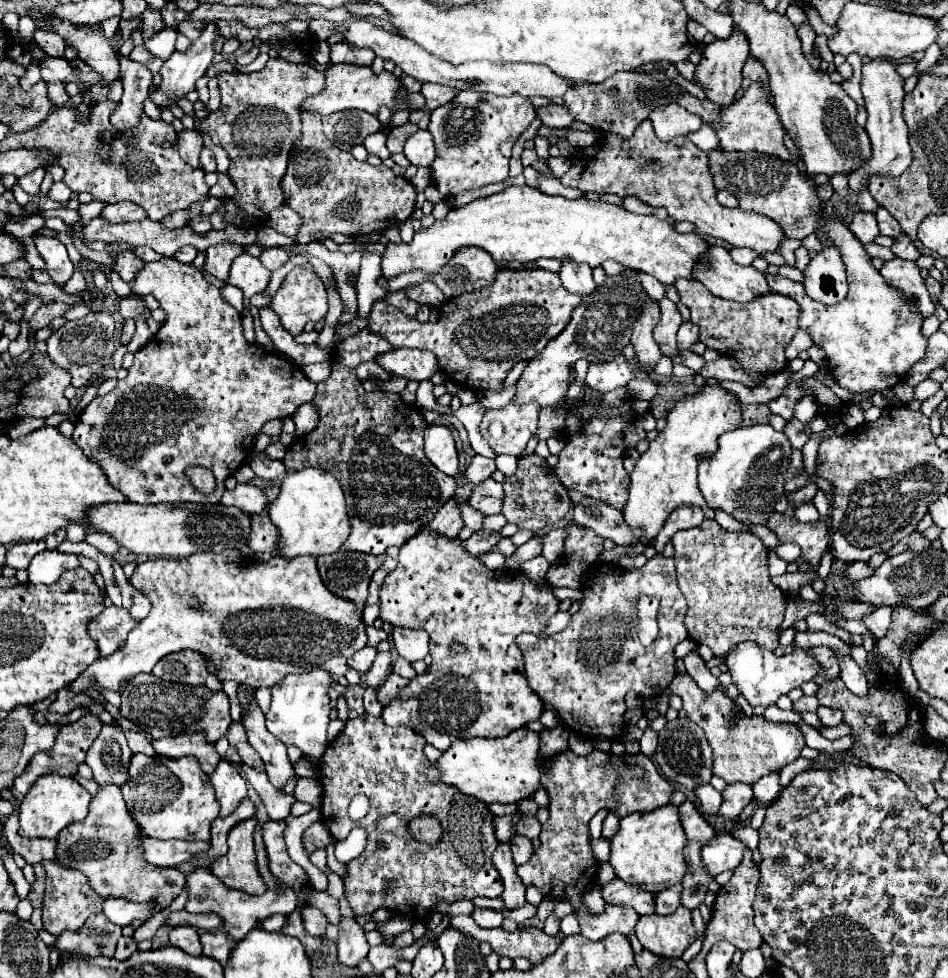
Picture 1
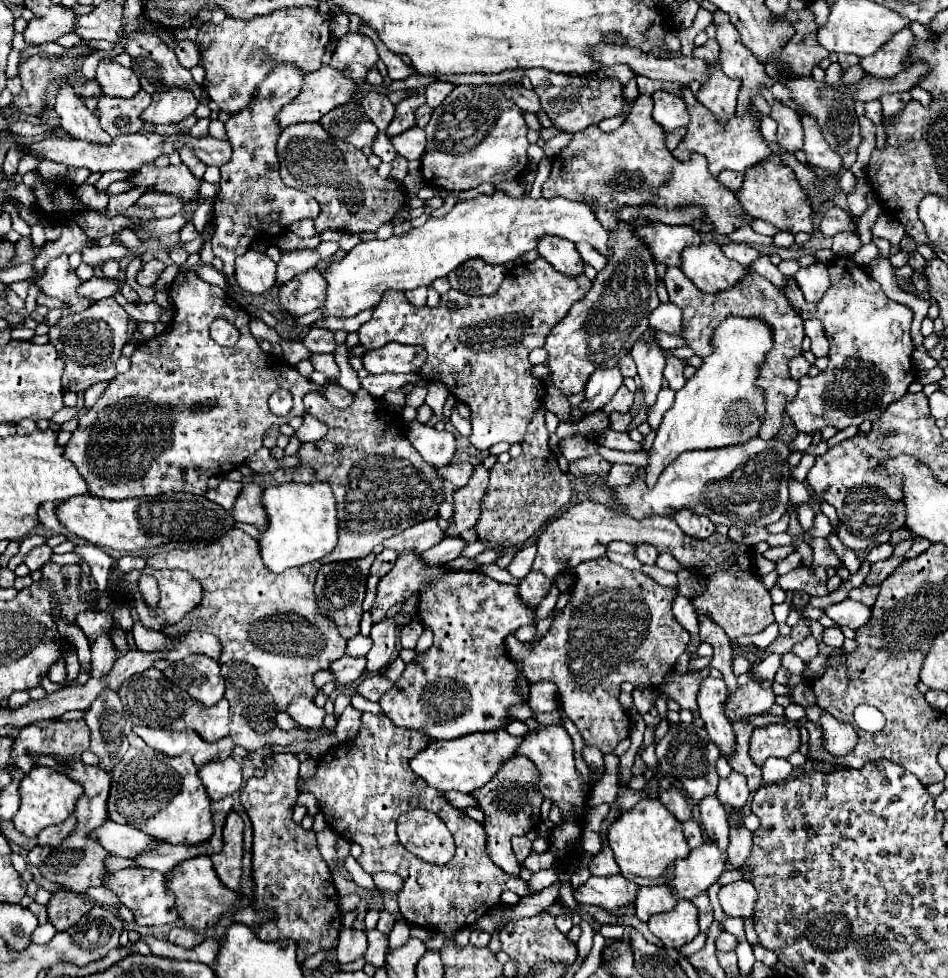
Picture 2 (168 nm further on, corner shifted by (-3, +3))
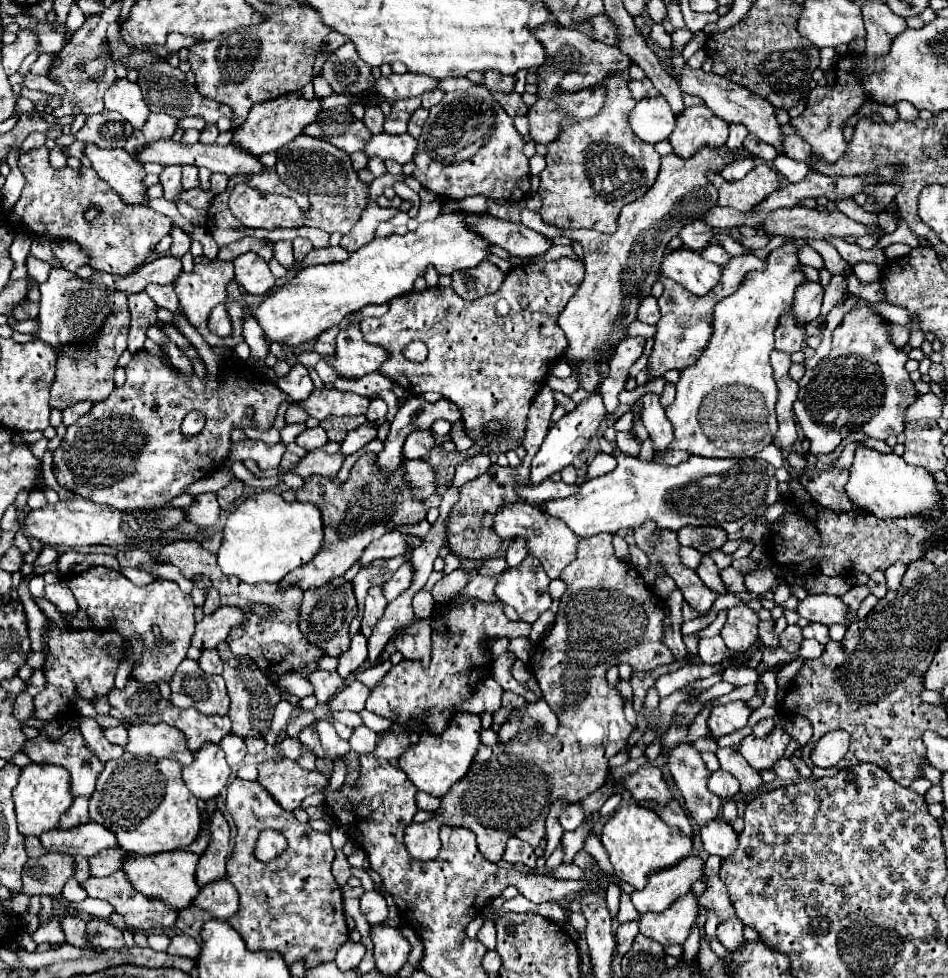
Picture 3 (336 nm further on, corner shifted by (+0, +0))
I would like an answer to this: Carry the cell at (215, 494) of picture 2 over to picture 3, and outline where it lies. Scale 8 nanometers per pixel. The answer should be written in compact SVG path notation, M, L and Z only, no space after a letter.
M215 493L197 495L191 505L183 507L183 513L189 523L195 523L199 527L213 527L215 521L219 519L219 513L221 513L219 503L217 503L217 495Z

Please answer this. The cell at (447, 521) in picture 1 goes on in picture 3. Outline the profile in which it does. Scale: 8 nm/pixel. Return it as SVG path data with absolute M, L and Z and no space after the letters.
M389 531L383 537L371 541L365 547L365 551L363 551L363 555L359 557L357 563L361 567L367 567L375 559L391 559L391 557L397 557L397 555L407 555L411 549L407 547L405 539L407 539L407 535L403 535L399 531Z

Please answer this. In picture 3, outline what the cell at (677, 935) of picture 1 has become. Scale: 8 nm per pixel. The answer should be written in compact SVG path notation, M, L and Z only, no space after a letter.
M693 891L679 897L669 909L663 913L645 913L639 921L639 929L645 937L667 945L683 945L689 929L697 917L697 897Z

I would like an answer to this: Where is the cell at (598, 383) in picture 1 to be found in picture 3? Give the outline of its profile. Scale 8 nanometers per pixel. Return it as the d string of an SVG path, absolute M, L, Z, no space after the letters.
M595 391L587 401L579 403L579 405L575 407L575 411L567 413L561 421L557 421L557 423L549 429L549 433L547 433L547 437L545 437L545 441L543 441L543 445L541 445L541 449L539 449L539 453L537 453L537 455L533 457L533 461L531 461L529 483L531 483L531 485L539 485L539 483L543 483L545 479L549 479L553 473L557 473L557 471L561 471L563 467L571 465L571 461L583 451L583 447L585 447L585 445L589 443L589 439L595 435L595 431L597 431L597 427L599 427L599 423L601 423L603 419L605 419L603 399L601 399L599 391Z

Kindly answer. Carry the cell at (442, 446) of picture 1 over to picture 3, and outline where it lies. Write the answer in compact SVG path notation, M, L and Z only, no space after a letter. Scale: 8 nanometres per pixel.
M411 431L403 445L405 459L421 459L435 447L435 439L431 431Z

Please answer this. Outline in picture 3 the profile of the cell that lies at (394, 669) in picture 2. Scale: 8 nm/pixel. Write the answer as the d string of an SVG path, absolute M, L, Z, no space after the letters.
M383 661L383 663L377 663L377 665L373 665L373 667L367 667L367 669L359 671L355 679L357 679L357 681L363 681L365 687L373 689L389 669L391 669L391 661Z

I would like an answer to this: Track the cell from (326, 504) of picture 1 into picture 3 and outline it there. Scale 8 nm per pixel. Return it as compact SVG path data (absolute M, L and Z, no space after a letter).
M259 491L241 501L237 509L227 517L221 549L217 551L217 563L225 575L233 575L243 583L279 583L279 579L283 579L289 571L307 563L307 559L313 559L321 543L323 543L323 519L319 515L319 509L299 501L285 503L283 497L275 491Z

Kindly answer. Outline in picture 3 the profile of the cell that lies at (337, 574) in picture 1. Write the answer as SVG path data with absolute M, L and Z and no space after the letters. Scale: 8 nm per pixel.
M343 577L335 579L335 583L327 583L327 587L319 587L315 591L305 591L299 607L299 629L307 637L311 645L317 645L329 657L337 657L349 649L349 623L357 615L357 603L351 589L351 583Z

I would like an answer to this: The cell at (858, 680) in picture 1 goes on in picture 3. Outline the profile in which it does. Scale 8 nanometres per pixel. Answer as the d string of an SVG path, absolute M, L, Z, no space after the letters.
M809 623L805 629L803 629L803 637L805 639L817 639L819 643L829 643L829 629L827 625L821 625L821 623Z

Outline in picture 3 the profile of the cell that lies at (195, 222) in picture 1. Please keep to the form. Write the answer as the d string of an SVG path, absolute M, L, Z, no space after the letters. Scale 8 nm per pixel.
M173 227L173 231L171 231L171 249L169 249L169 253L173 255L173 257L183 257L187 251L189 251L189 237L183 233L183 229L179 229L179 227Z

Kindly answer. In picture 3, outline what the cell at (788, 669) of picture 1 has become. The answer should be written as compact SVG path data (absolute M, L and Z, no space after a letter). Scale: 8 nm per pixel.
M743 701L713 707L709 713L709 719L707 719L711 739L717 741L723 735L729 735L729 733L743 729L747 725L749 715L751 715L751 709Z

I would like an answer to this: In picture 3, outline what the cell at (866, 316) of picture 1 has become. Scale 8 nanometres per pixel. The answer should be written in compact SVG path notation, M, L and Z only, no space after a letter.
M859 301L857 307L853 307L839 323L839 327L833 331L833 347L827 355L827 365L817 365L813 369L815 375L803 375L799 381L801 391L793 405L793 411L805 437L811 441L809 453L831 453L841 445L843 439L857 431L883 441L891 435L899 435L905 429L905 411L909 409L909 405L917 401L917 391L909 379L905 361L907 353L899 347L891 347L887 339L887 327L883 327L883 317L879 313L873 313L867 301Z

